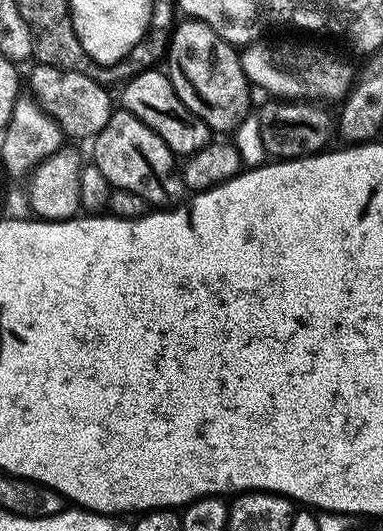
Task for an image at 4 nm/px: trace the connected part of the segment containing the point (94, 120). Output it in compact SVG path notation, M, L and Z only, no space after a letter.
M44 65L34 66L27 81L33 85L32 92L37 95L41 105L57 120L66 136L81 139L84 135L95 137L107 125L113 116L115 104L109 96L110 88L104 83L95 81L79 71L64 71L58 67Z

